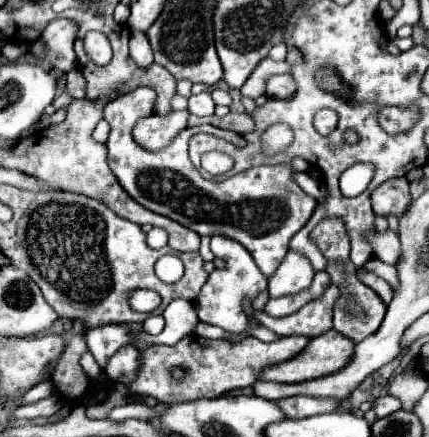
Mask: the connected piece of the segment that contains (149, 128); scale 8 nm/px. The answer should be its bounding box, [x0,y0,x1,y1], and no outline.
[133,111,187,151]

